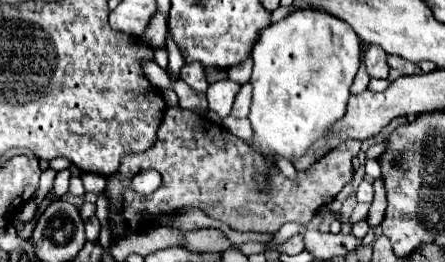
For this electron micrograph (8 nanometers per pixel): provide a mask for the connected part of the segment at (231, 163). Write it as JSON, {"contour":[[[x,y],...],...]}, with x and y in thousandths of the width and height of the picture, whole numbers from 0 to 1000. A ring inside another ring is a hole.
{"contour":[[[380,408],[371,424],[366,469],[353,500],[353,538],[339,569],[312,592],[285,592],[267,653],[240,676],[240,737],[249,744],[249,866],[308,859],[321,866],[326,844],[312,813],[393,813],[411,790],[447,790],[470,828],[510,844],[515,866],[533,882],[573,889],[618,889],[640,851],[690,859],[717,790],[739,782],[753,744],[789,683],[793,630],[789,607],[802,599],[811,569],[807,538],[766,546],[753,576],[739,576],[699,645],[672,660],[663,691],[645,683],[627,645],[600,637],[591,599],[560,561],[555,538],[515,515],[506,485],[447,447],[434,424],[407,408]],[[321,645],[353,645],[366,668],[362,714],[339,744],[312,744],[294,721],[294,676]],[[600,653],[609,714],[587,737],[578,729],[573,660]]]}

